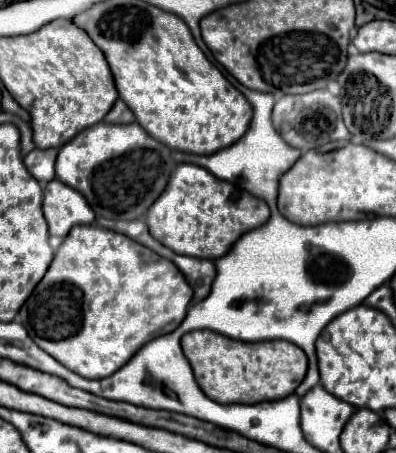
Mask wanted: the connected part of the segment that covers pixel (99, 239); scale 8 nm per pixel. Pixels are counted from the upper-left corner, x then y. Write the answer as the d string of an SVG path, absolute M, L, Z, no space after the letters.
M76 226L64 238L42 282L20 308L16 322L26 328L40 348L68 370L90 380L100 380L120 370L146 342L176 330L188 312L192 294L184 274L146 246L106 228Z

